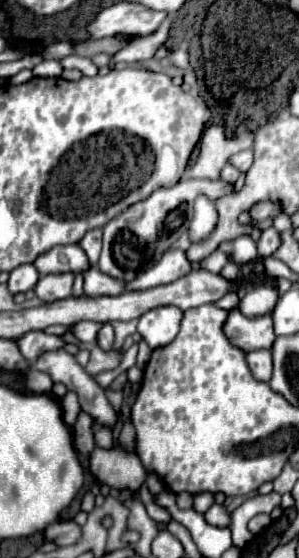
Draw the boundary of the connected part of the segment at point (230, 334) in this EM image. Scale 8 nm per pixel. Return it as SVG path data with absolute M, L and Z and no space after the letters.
M237 308L229 312L229 318L225 322L225 334L231 340L233 346L241 348L243 352L253 350L271 350L275 342L275 330L271 316L255 316L249 318L241 314Z

